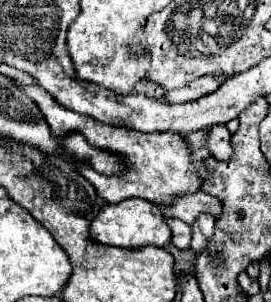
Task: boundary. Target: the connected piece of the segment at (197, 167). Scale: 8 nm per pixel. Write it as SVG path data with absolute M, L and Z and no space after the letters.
M17 84L17 86L21 90L25 90L25 94L29 94L29 98L33 98L37 102L37 106L41 108L45 120L49 122L49 126L51 126L53 134L57 134L57 138L61 138L61 134L69 134L69 132L77 130L77 132L83 132L85 138L89 138L89 142L93 142L95 146L109 148L109 150L121 150L121 154L125 154L125 158L129 158L129 162L133 162L133 170L129 170L129 174L123 174L121 178L105 178L103 174L97 174L95 170L89 170L87 166L79 166L79 172L95 186L97 194L111 204L119 204L121 200L137 196L137 198L149 200L149 202L165 208L165 206L171 206L175 202L175 198L179 198L181 194L199 192L205 176L211 174L211 168L205 164L205 160L191 158L191 146L179 134L173 134L173 132L147 134L147 132L109 126L109 124L95 120L93 116L85 116L85 114L73 112L73 110L67 110L65 106L55 102L51 98L51 94L47 90L43 90L41 86L21 86L21 84Z

